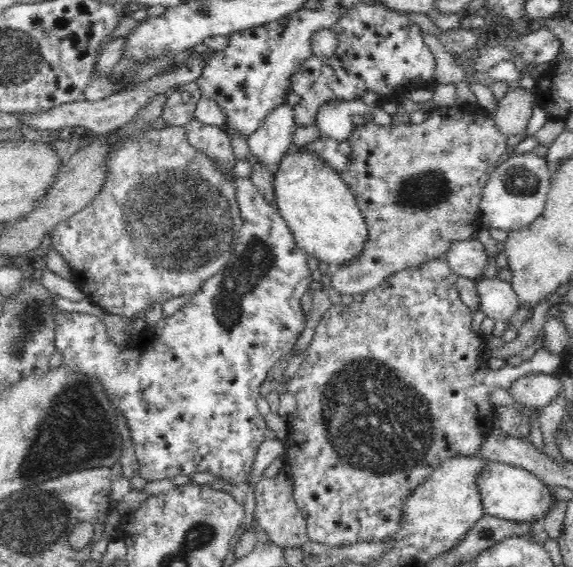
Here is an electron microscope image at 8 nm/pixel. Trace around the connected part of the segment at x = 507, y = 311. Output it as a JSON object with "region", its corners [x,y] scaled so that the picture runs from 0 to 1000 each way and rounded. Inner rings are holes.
{"region":[[[845,487],[829,492],[827,497],[832,506],[838,545],[846,557],[864,566],[887,568],[906,545],[906,527],[902,527],[902,517],[895,511],[894,501],[869,489],[846,492]]]}

